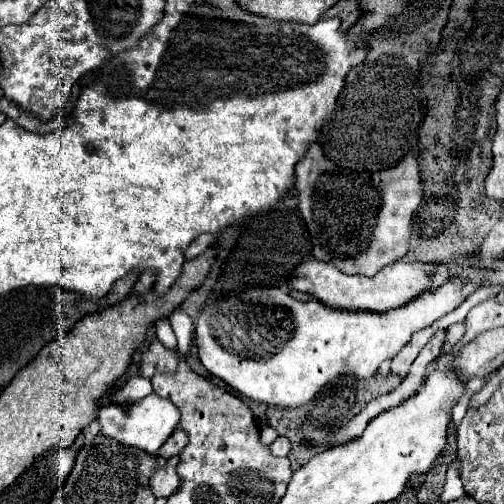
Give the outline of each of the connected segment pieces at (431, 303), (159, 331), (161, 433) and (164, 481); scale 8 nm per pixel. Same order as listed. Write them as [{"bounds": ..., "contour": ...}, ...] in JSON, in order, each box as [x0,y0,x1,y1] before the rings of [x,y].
[{"bounds":[196,252,496,408],"contour":[[[480,252],[472,254],[454,254],[448,264],[448,280],[432,290],[422,292],[418,298],[408,304],[388,310],[388,312],[370,312],[370,310],[338,310],[322,304],[320,300],[298,302],[280,288],[262,288],[262,290],[242,290],[228,294],[222,302],[208,302],[198,312],[196,318],[196,346],[198,356],[204,368],[224,380],[238,394],[262,402],[266,406],[280,408],[298,408],[308,404],[316,392],[340,376],[354,376],[356,380],[370,380],[376,376],[384,360],[392,360],[412,338],[416,330],[428,328],[432,322],[456,310],[472,292],[480,286],[486,286],[496,274],[494,268],[488,268]]]},{"bounds":[154,318,176,350],"contour":[[[168,318],[158,320],[158,322],[154,324],[154,328],[156,328],[156,336],[158,336],[158,340],[160,340],[166,348],[170,348],[170,350],[176,348],[176,336],[174,336],[174,330],[172,330]]]},{"bounds":[96,394,180,456],"contour":[[[150,394],[150,396],[134,402],[132,406],[118,406],[118,404],[108,404],[106,406],[104,404],[96,412],[96,420],[100,424],[100,434],[102,436],[118,440],[124,446],[138,448],[138,450],[142,450],[150,456],[156,456],[160,446],[176,430],[176,426],[180,422],[180,414],[178,414],[178,408],[172,406],[168,400]]]},{"bounds":[150,468,180,498],"contour":[[[158,468],[154,474],[152,474],[152,480],[150,480],[150,490],[156,498],[168,498],[170,494],[174,494],[180,486],[180,480],[178,480],[178,474],[174,468]]]}]

